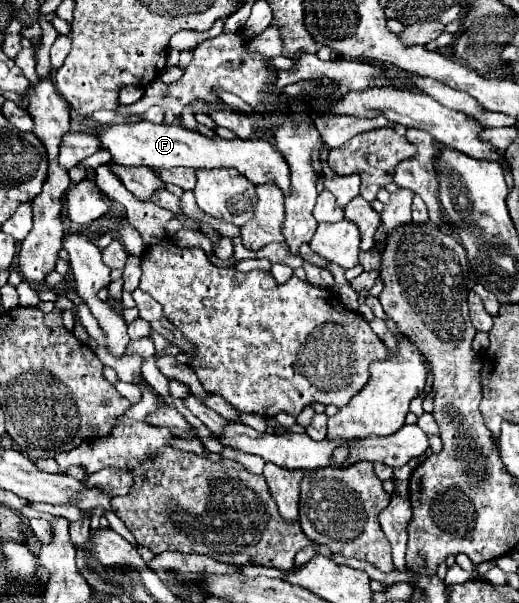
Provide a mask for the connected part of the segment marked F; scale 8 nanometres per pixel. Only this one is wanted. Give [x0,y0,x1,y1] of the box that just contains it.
[100,121,290,197]

